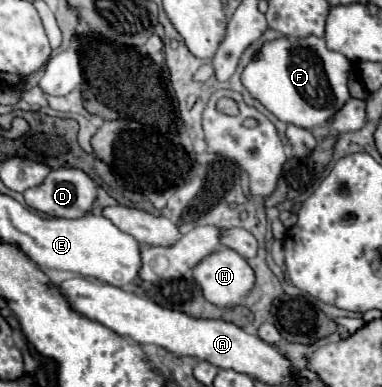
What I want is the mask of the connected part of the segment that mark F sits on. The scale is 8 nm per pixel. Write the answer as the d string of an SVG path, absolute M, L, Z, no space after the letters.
M281 37L263 45L255 61L251 61L241 79L249 93L259 99L279 121L301 129L329 127L333 115L347 103L349 95L349 59L329 51L325 39L319 37Z

